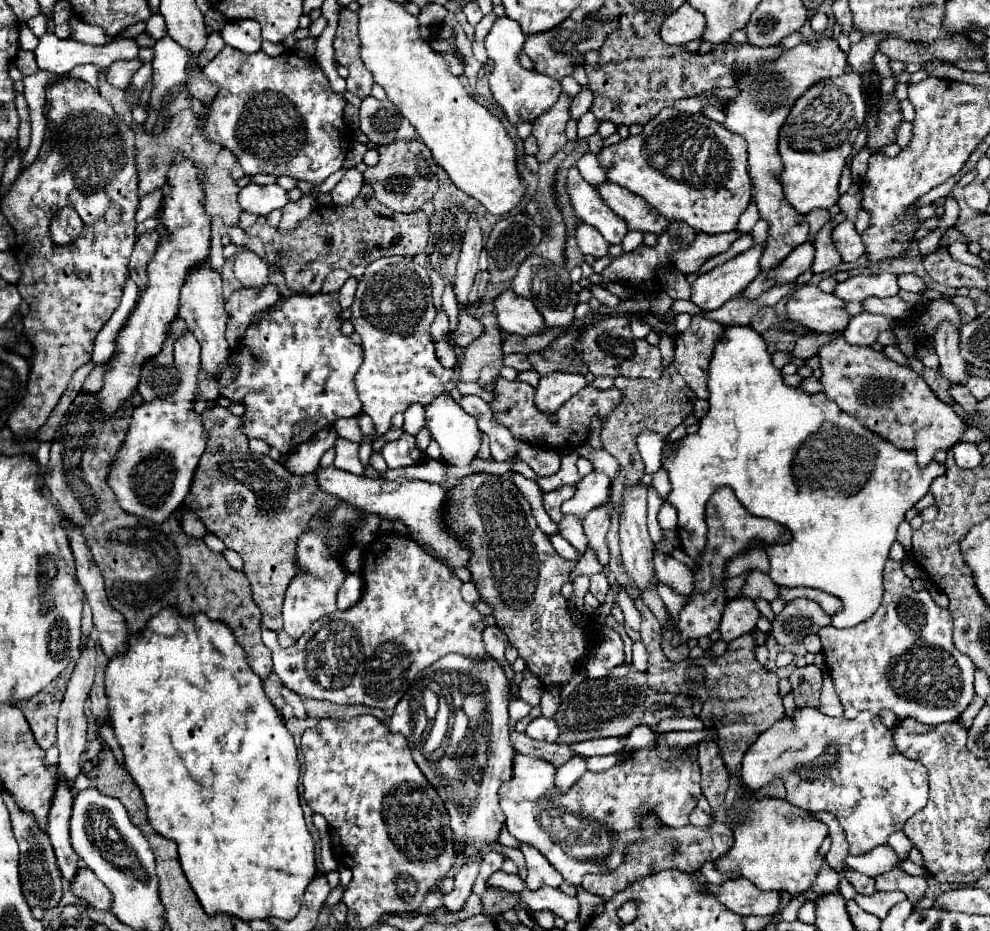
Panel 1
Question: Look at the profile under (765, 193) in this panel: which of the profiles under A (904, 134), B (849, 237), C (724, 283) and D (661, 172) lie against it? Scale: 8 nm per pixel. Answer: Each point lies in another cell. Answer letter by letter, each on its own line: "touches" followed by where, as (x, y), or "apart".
A: apart
B: apart
C: touches (761, 257)
D: touches (746, 156)

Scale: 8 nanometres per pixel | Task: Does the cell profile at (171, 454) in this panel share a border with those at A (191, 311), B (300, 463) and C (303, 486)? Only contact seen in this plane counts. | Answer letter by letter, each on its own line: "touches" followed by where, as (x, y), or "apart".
A: touches (199, 345)
B: apart
C: touches (199, 458)

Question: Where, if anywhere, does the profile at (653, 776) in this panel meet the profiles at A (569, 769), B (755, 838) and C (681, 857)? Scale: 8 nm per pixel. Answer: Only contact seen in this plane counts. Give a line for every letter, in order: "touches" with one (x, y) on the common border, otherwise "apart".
A: touches (570, 787)
B: apart
C: touches (635, 841)

